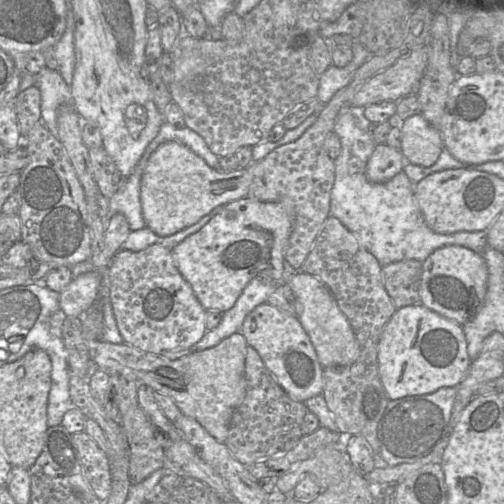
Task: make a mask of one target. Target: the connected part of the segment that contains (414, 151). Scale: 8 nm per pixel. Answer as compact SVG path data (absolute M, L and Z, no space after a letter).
M422 114L400 122L401 152L406 163L432 166L439 158L444 145L443 137Z

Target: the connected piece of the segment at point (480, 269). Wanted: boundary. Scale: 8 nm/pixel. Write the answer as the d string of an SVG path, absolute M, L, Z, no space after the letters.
M458 245L436 249L423 262L420 300L427 308L460 325L471 320L483 305L488 268L482 253Z

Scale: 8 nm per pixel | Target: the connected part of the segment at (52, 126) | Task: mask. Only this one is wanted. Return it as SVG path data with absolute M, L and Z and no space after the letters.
M44 67L35 75L35 86L41 95L41 121L57 137L57 114L63 104L72 104L70 86L57 70Z

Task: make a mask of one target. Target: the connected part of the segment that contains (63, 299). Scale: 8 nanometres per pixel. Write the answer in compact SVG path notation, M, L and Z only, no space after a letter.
M90 271L73 277L70 284L59 294L60 306L67 317L81 317L100 301L101 276Z

